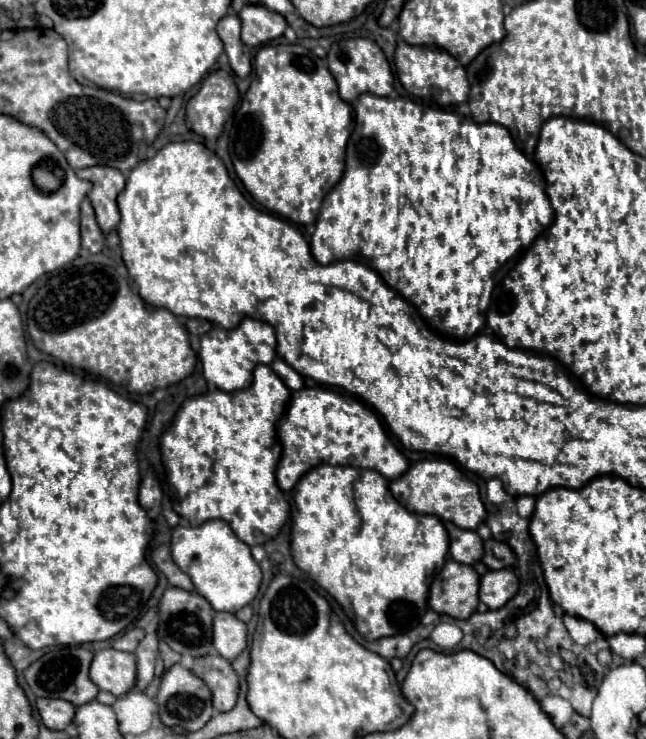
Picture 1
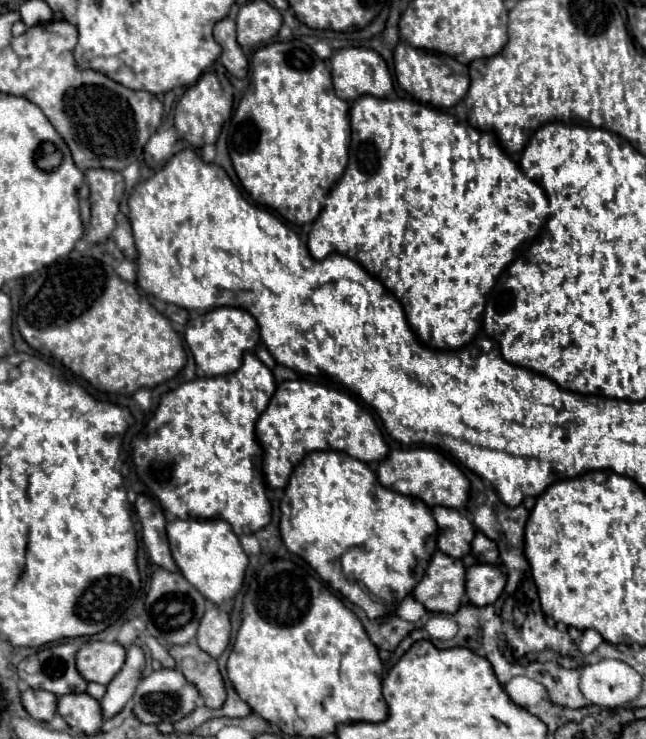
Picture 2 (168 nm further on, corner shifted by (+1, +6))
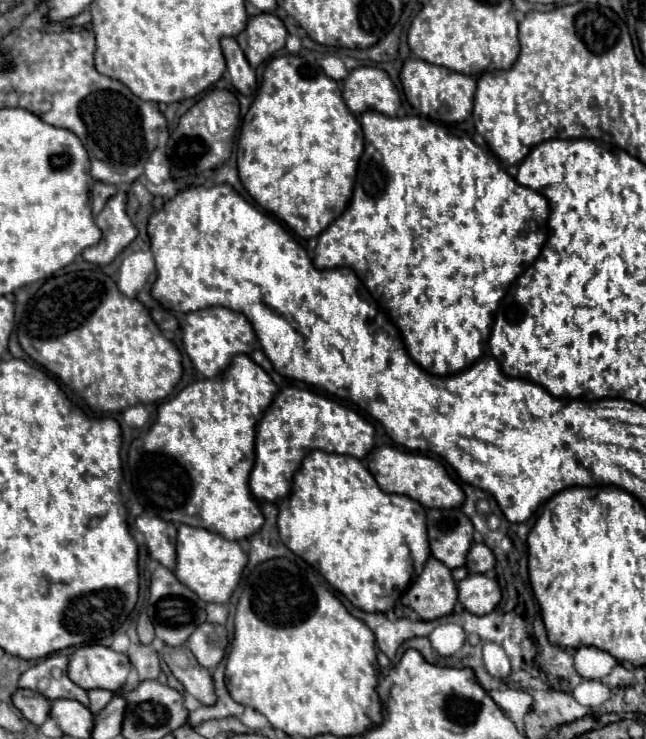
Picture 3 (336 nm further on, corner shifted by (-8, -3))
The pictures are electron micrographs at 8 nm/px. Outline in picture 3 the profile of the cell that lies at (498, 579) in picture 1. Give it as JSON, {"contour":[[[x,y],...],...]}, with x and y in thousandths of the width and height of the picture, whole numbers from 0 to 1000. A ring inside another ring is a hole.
{"contour":[[[724,775],[709,789],[709,813],[734,832],[752,832],[774,813],[774,794],[768,783],[752,778]]]}

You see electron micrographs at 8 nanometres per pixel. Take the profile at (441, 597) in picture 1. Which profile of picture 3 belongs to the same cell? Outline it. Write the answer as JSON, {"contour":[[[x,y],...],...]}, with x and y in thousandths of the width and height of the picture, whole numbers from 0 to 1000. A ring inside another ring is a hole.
{"contour":[[[666,754],[656,773],[628,797],[625,811],[653,840],[672,840],[700,829],[709,813],[709,800],[693,767]]]}

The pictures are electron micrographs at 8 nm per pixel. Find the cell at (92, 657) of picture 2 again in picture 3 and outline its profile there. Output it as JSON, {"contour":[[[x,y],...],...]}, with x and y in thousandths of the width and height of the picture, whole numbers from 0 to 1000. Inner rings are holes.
{"contour":[[[133,873],[133,876],[118,878],[108,886],[102,908],[105,908],[105,916],[133,935],[136,932],[183,935],[186,930],[192,930],[201,905],[204,905],[204,900],[201,900],[201,894],[192,884],[180,884],[180,881],[173,881],[170,876],[161,876],[161,873]]]}

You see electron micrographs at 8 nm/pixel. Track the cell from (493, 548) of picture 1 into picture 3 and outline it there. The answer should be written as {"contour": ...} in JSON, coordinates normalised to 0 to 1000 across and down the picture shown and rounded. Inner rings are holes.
{"contour":[[[731,737],[721,754],[721,767],[728,775],[752,775],[765,770],[765,751],[752,737]]]}

